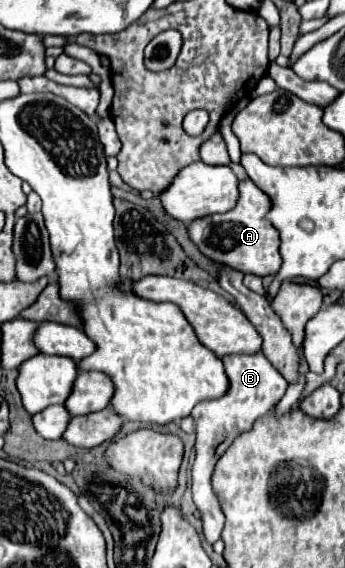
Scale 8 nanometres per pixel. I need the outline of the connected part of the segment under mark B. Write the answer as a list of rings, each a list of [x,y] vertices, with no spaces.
[[[262,352],[222,356],[222,362],[224,362],[226,376],[230,380],[226,394],[222,398],[200,402],[198,406],[194,406],[194,412],[192,412],[194,426],[196,426],[196,462],[192,468],[192,494],[194,494],[194,504],[202,514],[204,538],[210,544],[214,544],[220,538],[220,532],[224,526],[224,512],[222,512],[222,506],[220,506],[218,498],[214,496],[214,490],[210,484],[214,466],[216,466],[218,458],[234,442],[234,438],[240,432],[248,430],[254,424],[256,416],[266,414],[270,410],[270,406],[274,402],[278,402],[288,388],[288,382],[270,364],[270,360],[266,360],[266,356]]]

